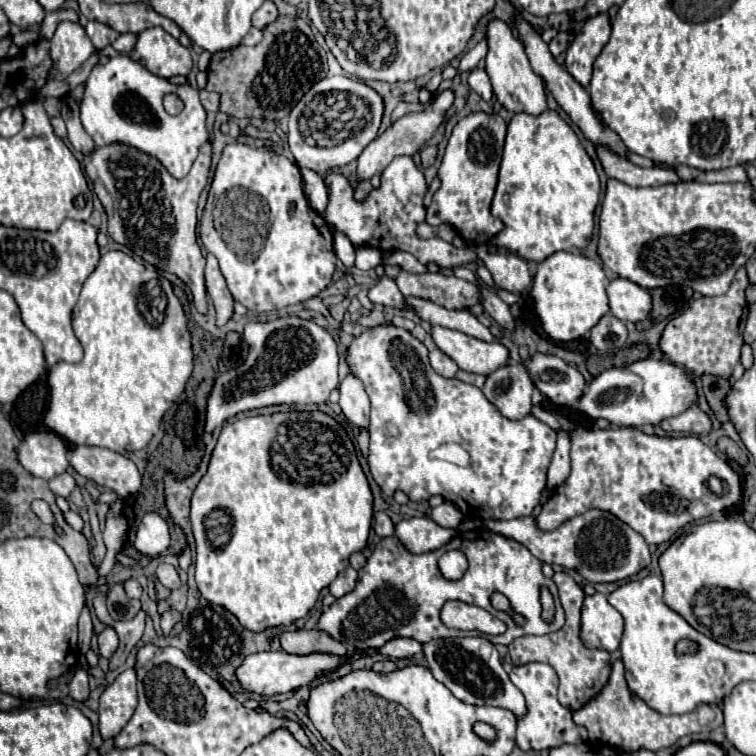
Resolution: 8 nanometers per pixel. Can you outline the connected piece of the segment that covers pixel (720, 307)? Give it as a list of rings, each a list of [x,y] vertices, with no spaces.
[[[740,267],[728,293],[718,297],[700,297],[668,321],[660,337],[660,351],[672,365],[686,367],[686,373],[696,379],[702,375],[714,375],[722,379],[732,377],[732,369],[740,363],[740,351],[744,345],[744,323],[746,323],[745,290],[749,285],[745,267]]]

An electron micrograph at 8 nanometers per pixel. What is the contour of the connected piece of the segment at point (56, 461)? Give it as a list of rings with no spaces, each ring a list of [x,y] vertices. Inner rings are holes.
[[[50,431],[26,435],[16,447],[16,457],[28,473],[46,481],[64,473],[68,467],[64,441]]]

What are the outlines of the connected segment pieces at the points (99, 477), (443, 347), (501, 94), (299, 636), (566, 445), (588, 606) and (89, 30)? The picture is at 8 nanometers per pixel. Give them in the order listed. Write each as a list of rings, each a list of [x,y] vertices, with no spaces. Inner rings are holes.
[[[74,447],[68,451],[68,461],[76,473],[114,491],[120,499],[140,489],[138,467],[128,457],[114,451],[102,447]]]
[[[440,325],[432,327],[432,339],[442,353],[446,353],[462,371],[468,373],[490,375],[508,361],[508,349],[498,341],[486,343]]]
[[[492,21],[488,25],[488,55],[486,55],[486,73],[492,81],[494,95],[510,113],[530,113],[542,115],[548,109],[544,81],[534,73],[524,45],[514,39],[510,27],[504,21]]]
[[[312,629],[312,631],[284,631],[280,635],[282,649],[292,655],[310,655],[310,653],[328,653],[336,657],[346,655],[346,647],[332,639],[330,635],[324,635],[324,631]]]
[[[566,431],[558,433],[558,445],[547,471],[547,487],[552,489],[570,475],[570,439]]]
[[[594,593],[584,599],[582,607],[582,639],[586,647],[614,651],[620,645],[624,619],[606,601],[606,595]]]
[[[90,21],[85,26],[85,31],[96,49],[104,49],[106,45],[110,45],[120,35],[112,27],[108,27],[108,25],[104,25],[104,23],[98,21]]]

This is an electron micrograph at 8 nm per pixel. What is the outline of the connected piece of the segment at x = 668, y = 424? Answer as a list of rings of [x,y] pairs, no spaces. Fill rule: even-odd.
[[[694,403],[692,407],[688,407],[678,417],[670,417],[670,419],[660,421],[658,427],[666,433],[676,431],[676,433],[690,433],[690,435],[708,435],[712,431],[712,421],[700,409],[700,405]]]

